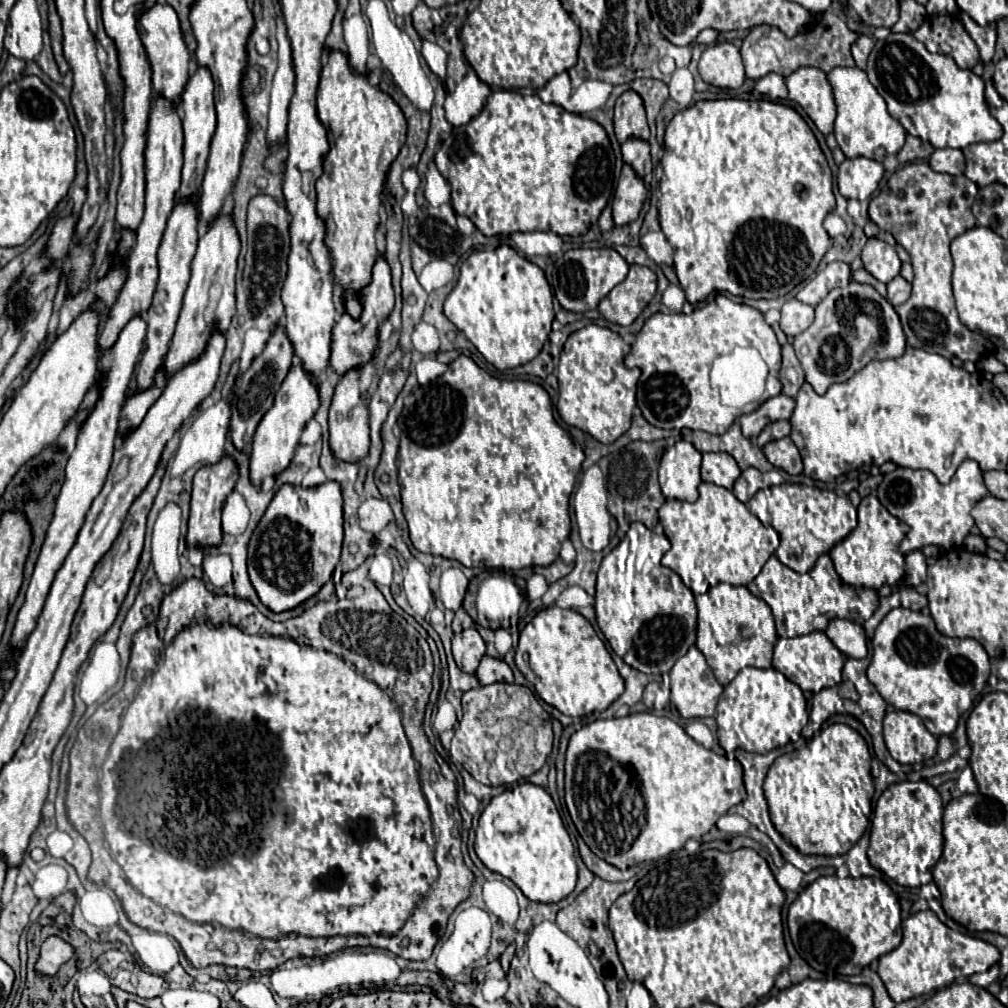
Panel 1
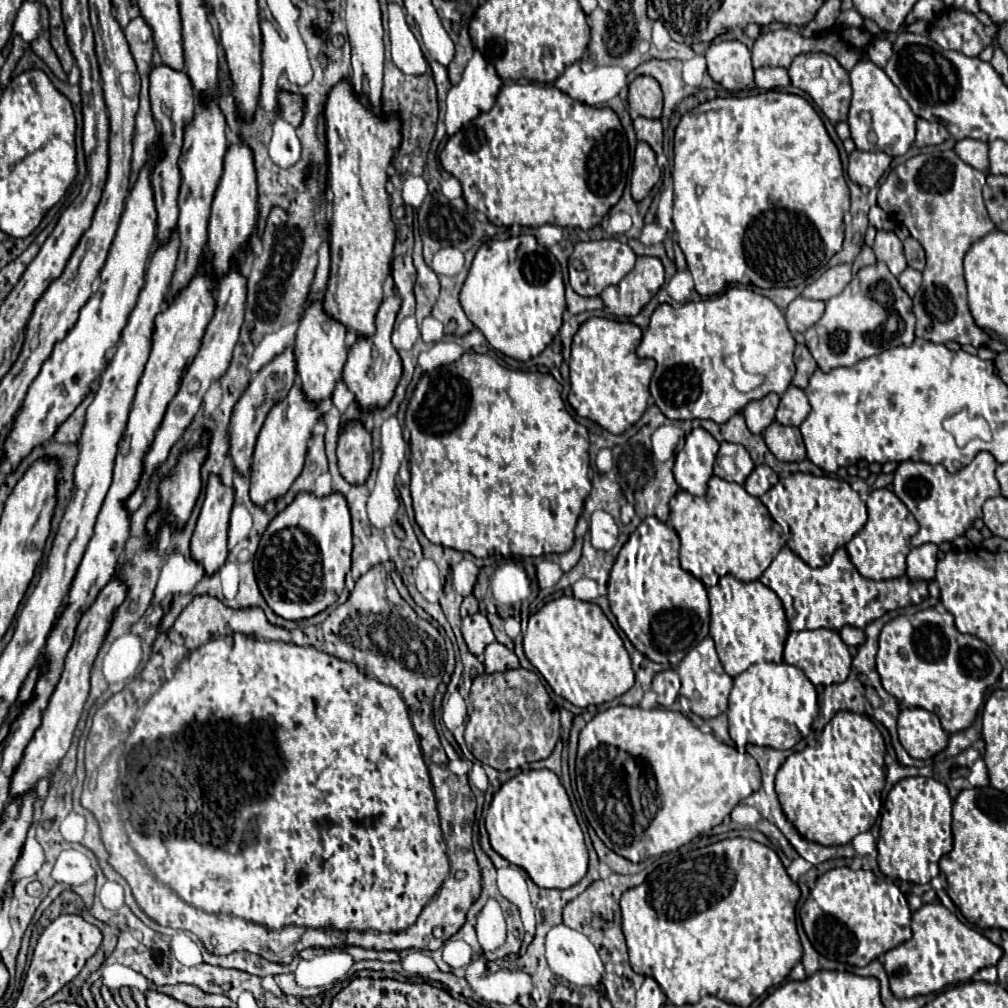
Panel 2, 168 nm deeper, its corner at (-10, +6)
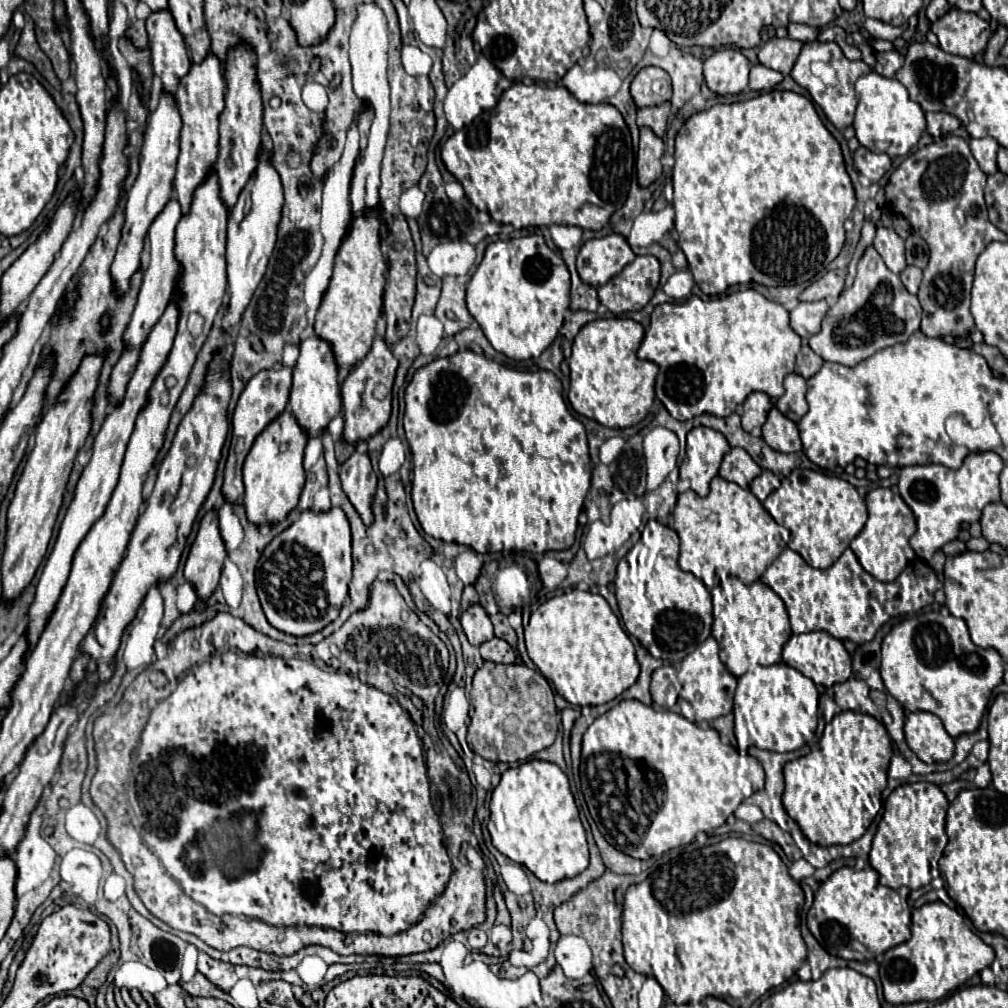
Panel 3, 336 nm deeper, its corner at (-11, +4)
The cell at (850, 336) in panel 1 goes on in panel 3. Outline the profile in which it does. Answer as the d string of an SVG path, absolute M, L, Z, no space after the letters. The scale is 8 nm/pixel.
M868 247L858 263L854 285L844 291L830 307L822 321L822 329L810 337L810 347L824 361L856 367L876 351L908 341L908 337L920 329L920 315L922 309L916 295L910 295L904 289L900 277L884 265L878 251L874 247Z

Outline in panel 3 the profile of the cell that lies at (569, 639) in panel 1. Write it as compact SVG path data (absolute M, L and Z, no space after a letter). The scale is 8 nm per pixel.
M568 591L564 595L552 597L542 603L530 617L528 627L524 629L528 655L540 673L554 685L556 693L562 695L568 703L586 707L586 705L602 705L616 699L622 691L632 687L638 679L640 665L634 655L634 645L620 627L618 617L612 613L610 605L602 595L590 591Z

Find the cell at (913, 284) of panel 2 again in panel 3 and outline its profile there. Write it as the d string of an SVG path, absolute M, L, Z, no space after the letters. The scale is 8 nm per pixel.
M906 267L900 273L900 279L902 279L904 287L908 289L908 293L916 295L918 293L918 287L920 287L920 281L922 281L922 269L918 269L918 267Z

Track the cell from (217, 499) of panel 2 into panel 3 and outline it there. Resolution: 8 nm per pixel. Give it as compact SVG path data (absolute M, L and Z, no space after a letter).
M210 509L200 521L198 535L190 547L184 567L184 575L196 587L200 599L208 599L214 593L224 559L226 547L218 527L218 511Z

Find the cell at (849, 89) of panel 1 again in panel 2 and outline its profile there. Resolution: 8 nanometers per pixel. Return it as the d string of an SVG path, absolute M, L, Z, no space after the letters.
M859 61L851 73L853 99L849 109L851 139L859 151L883 151L891 157L905 155L915 141L915 121L917 115L911 111L907 101L899 95L899 89L887 77L887 73L871 61Z

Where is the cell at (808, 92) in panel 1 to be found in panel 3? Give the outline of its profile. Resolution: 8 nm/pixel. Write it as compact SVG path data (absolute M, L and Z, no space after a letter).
M806 43L798 55L798 61L794 65L794 69L790 71L790 77L804 89L808 89L808 93L812 95L812 99L822 107L824 115L828 117L828 121L844 131L848 125L852 125L854 119L854 109L856 109L856 93L854 93L854 81L868 73L870 67L862 61L848 61L842 53L842 49L836 43Z

